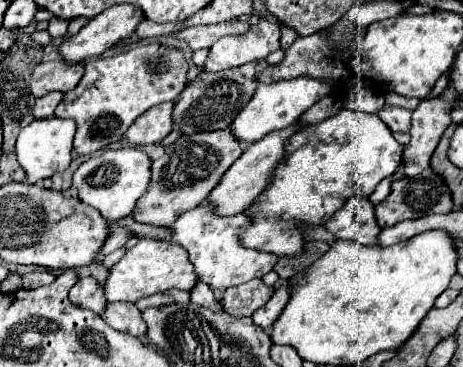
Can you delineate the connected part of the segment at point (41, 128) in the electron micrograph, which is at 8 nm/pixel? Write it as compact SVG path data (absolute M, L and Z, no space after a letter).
M60 117L36 119L20 131L16 139L16 155L22 169L26 171L28 183L36 183L38 179L46 179L46 177L52 177L54 173L62 173L64 169L68 169L72 161L74 133L76 133L76 121L60 119Z

